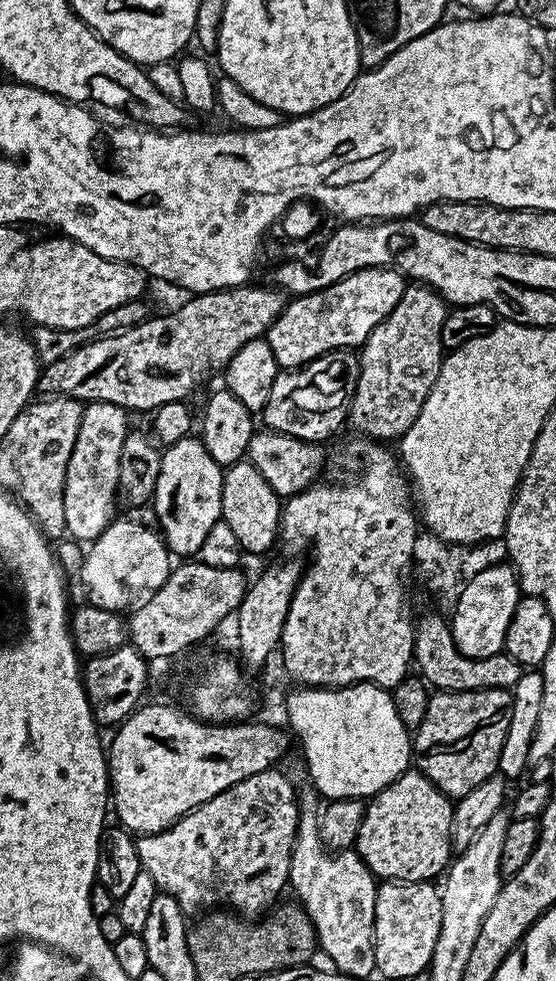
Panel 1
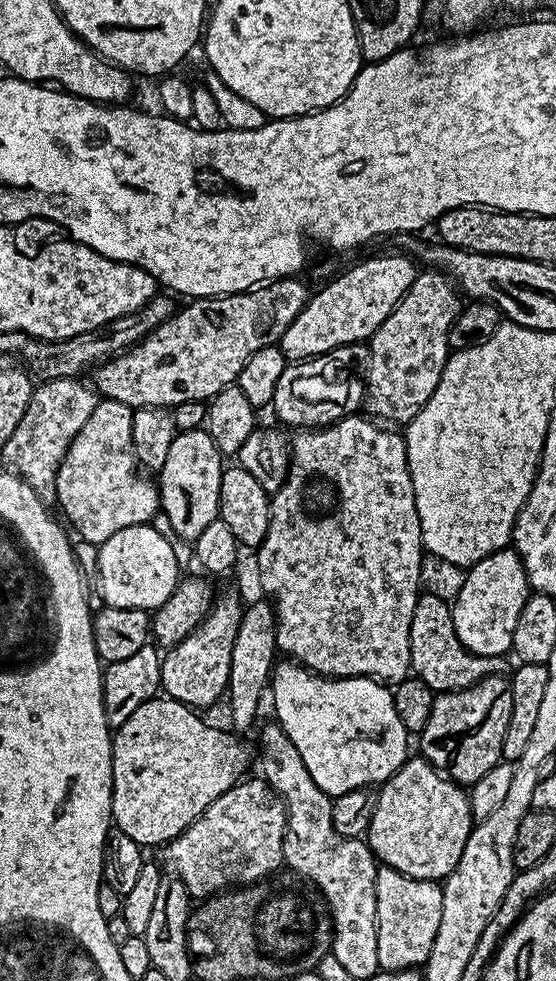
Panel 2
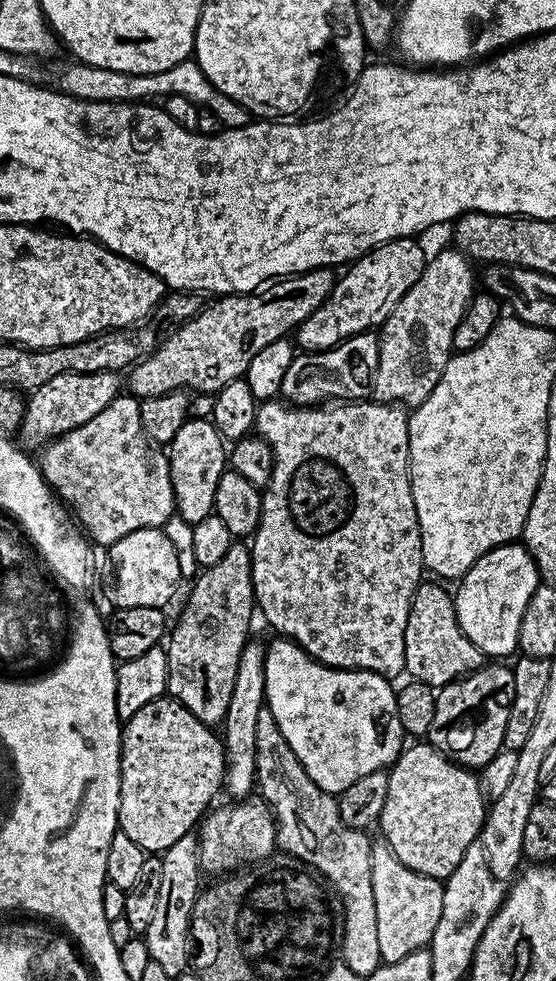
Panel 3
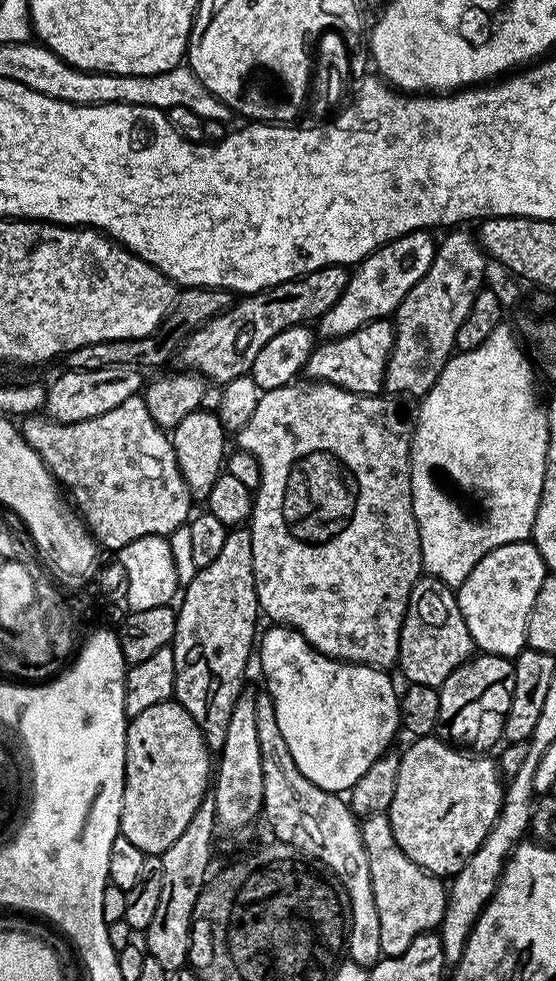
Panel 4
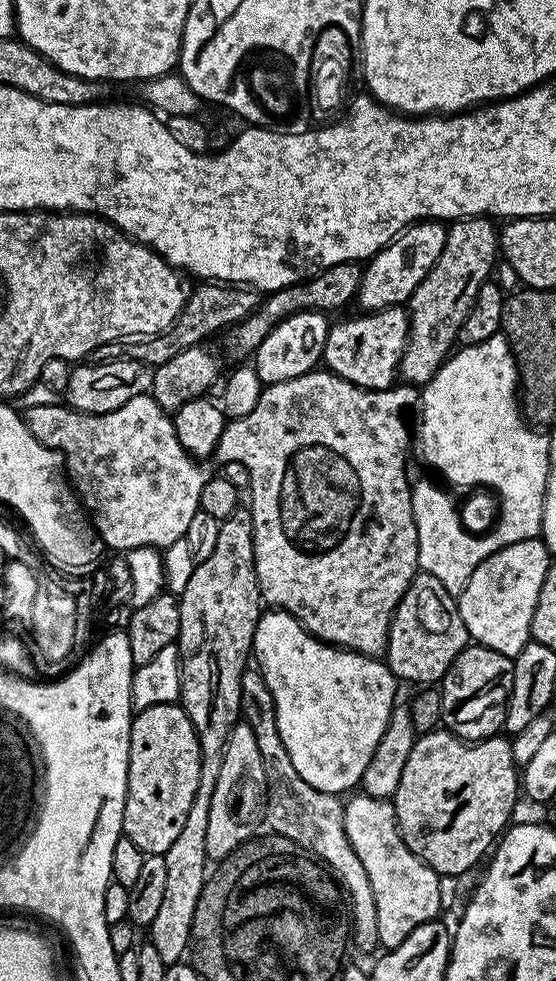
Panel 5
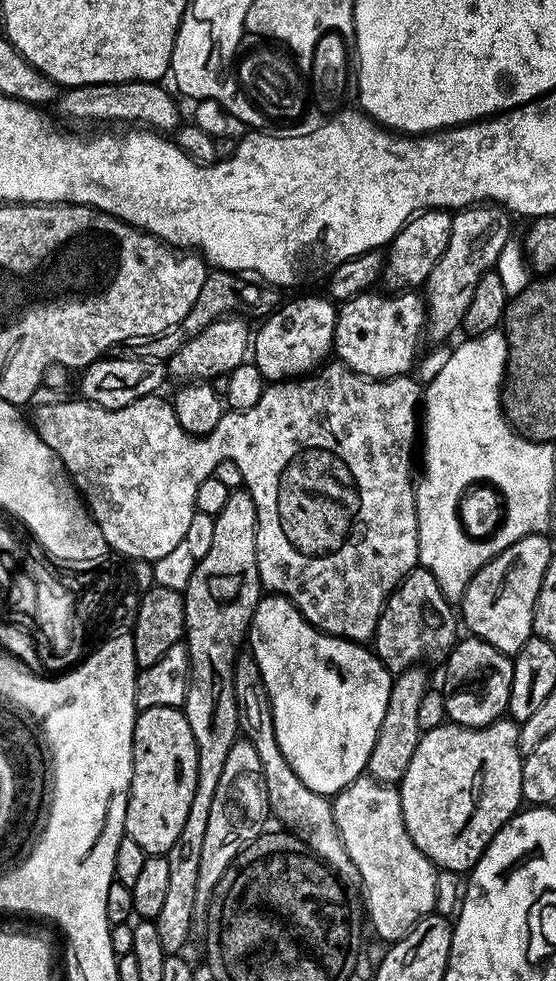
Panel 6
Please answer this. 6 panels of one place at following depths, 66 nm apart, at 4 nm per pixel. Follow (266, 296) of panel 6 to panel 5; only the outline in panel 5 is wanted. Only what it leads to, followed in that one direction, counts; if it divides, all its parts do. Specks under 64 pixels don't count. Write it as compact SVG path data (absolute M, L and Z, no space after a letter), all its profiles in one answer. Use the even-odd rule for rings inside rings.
M200 282L197 288L187 293L182 310L178 318L165 332L147 338L137 339L135 342L103 344L92 351L91 359L96 362L106 360L140 360L144 364L158 365L170 362L174 354L182 354L182 350L194 348L205 343L207 336L223 333L244 320L251 312L255 312L262 303L259 291L239 284L225 284L223 282Z

